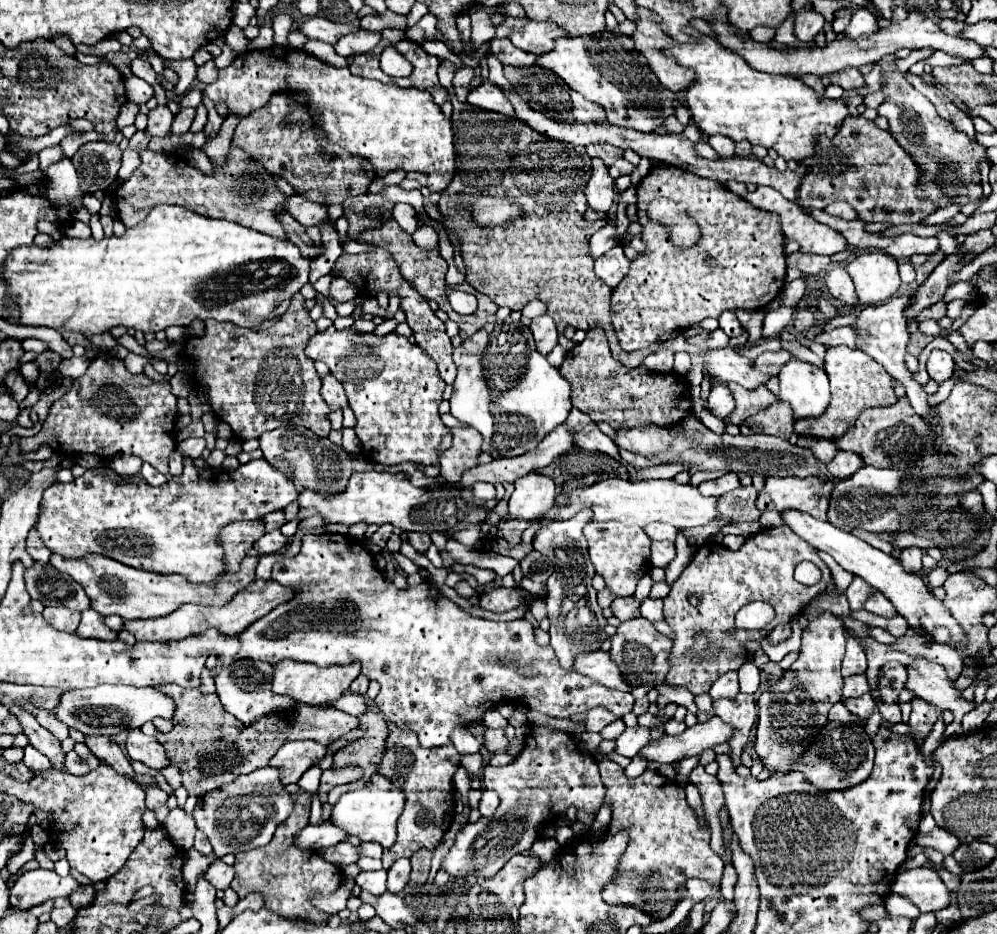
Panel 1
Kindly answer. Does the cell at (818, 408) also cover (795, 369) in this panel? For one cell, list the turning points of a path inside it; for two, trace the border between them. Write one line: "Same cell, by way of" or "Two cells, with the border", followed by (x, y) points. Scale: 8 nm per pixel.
Same cell, by way of (805, 388)

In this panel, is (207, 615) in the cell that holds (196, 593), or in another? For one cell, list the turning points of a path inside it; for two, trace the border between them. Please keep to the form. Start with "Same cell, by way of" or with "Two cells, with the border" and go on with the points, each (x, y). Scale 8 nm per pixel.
Two cells, with the border (125, 621), (168, 616), (168, 614), (179, 610), (180, 606), (187, 605), (187, 603), (225, 606), (240, 590), (247, 589), (257, 578)

